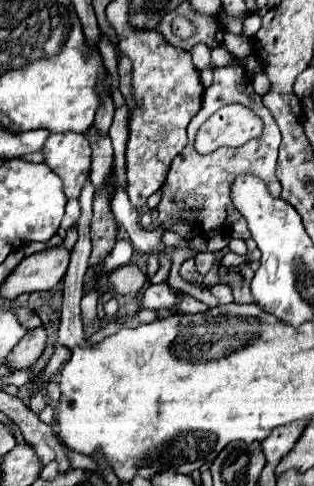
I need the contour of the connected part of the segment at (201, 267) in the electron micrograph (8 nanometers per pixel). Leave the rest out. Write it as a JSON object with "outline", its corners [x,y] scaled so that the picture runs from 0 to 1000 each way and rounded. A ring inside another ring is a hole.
{"outline":[[[637,519],[637,523],[624,523],[624,556],[650,568],[650,564],[662,564],[669,556],[675,556],[675,547],[682,547],[682,523],[675,519]]]}

